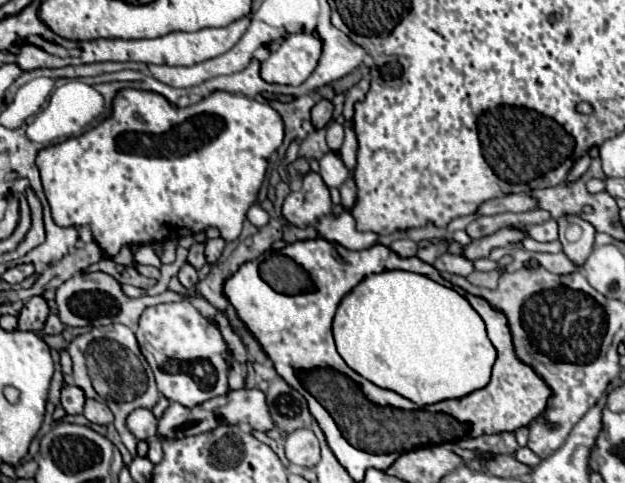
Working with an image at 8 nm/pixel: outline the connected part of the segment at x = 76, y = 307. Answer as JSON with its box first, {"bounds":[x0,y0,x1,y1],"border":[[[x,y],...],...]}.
{"bounds":[56,272,176,328],"border":[[[84,272],[76,274],[70,280],[66,280],[56,290],[56,304],[58,304],[58,316],[66,326],[78,326],[82,328],[82,320],[90,326],[110,326],[110,324],[124,324],[128,328],[134,328],[144,312],[144,308],[160,304],[160,302],[172,302],[176,300],[176,294],[162,294],[162,296],[140,296],[130,298],[124,294],[122,284],[106,274],[106,272]]]}

